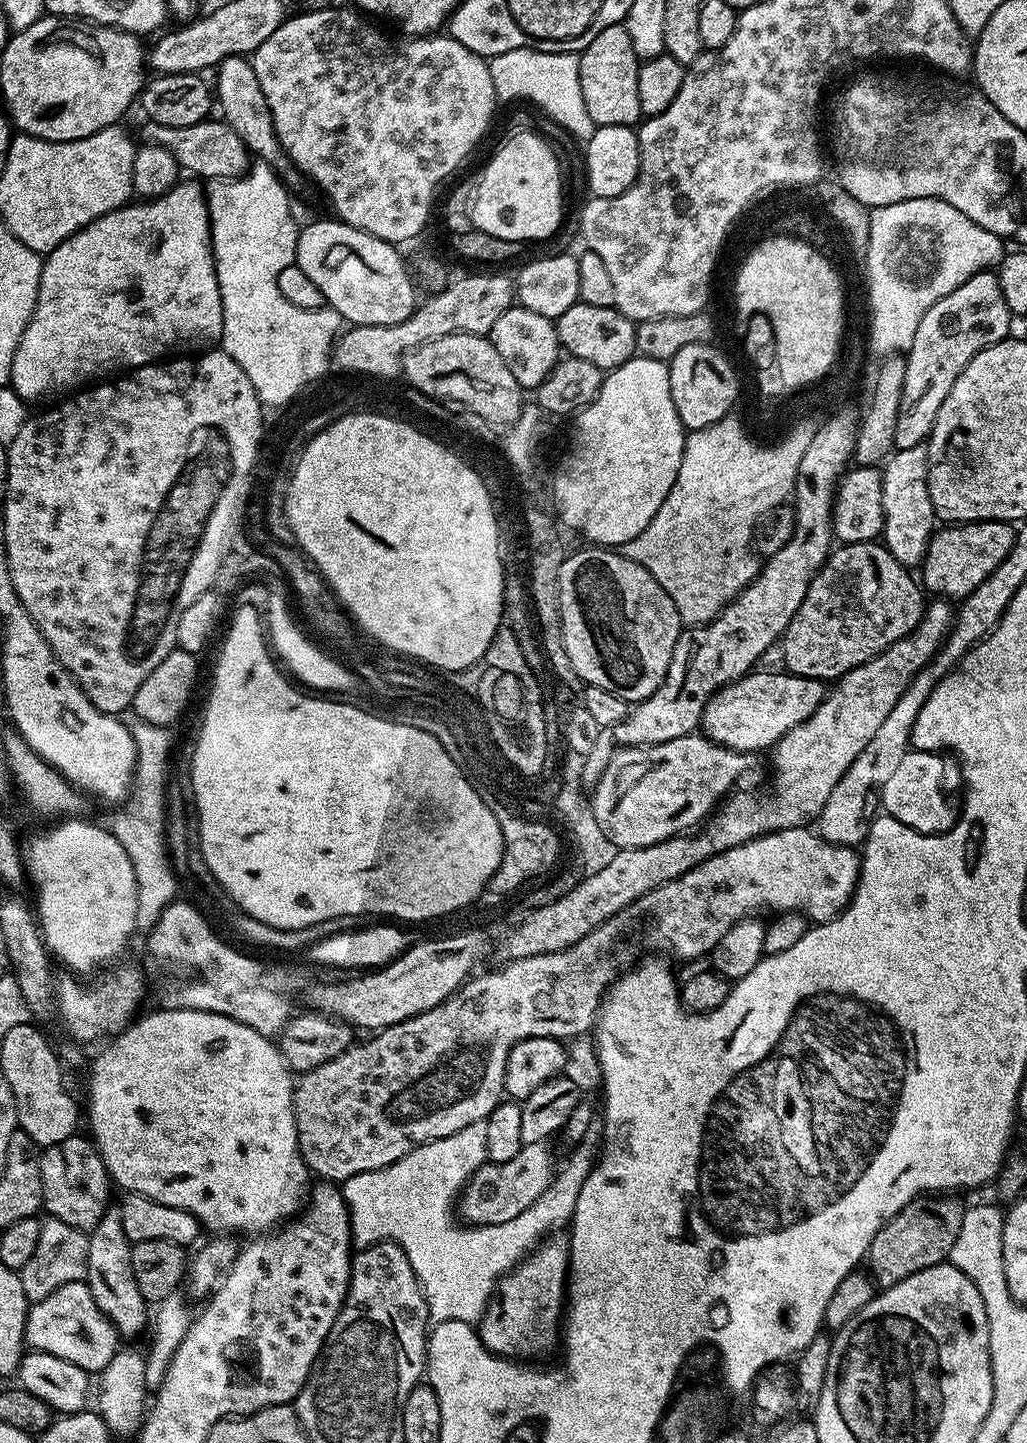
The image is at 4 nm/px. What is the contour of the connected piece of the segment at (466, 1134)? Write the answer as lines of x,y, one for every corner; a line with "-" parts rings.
483,1122
471,1124
446,1138
432,1140
429,1144
417,1144
411,1152
407,1152
402,1159
394,1161
390,1166
373,1172
354,1174
354,1178
343,1181
344,1201
348,1204
348,1215
352,1218
353,1241
360,1246
379,1244
382,1240
401,1244
414,1271
424,1272
424,1268
428,1268
428,1272
436,1272
436,1284
432,1284
432,1293
427,1296
428,1300
433,1296
456,1296
456,1304
460,1304
458,1309
477,1308
483,1312
488,1307
490,1297
501,1277
511,1272
530,1250
535,1249
545,1239
546,1234
556,1230
551,1228
558,1227
563,1220
564,1223
571,1221
578,1194
586,1178
592,1173
601,1148
601,1133
586,1133
584,1141
573,1150
572,1161
561,1172
559,1169
555,1173
552,1185
540,1195
540,1202
522,1210
518,1218
510,1218
510,1222
501,1224
461,1226
459,1223
452,1224
454,1205
470,1177
488,1160
486,1126

